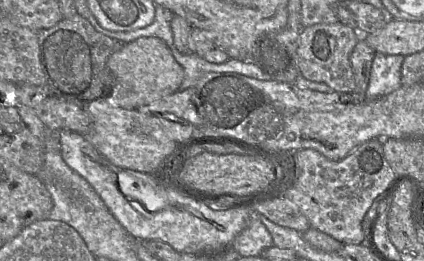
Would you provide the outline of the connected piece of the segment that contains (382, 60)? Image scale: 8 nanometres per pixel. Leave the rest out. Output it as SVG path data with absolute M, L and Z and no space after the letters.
M375 53L366 99L375 100L401 86L401 67L405 56Z

